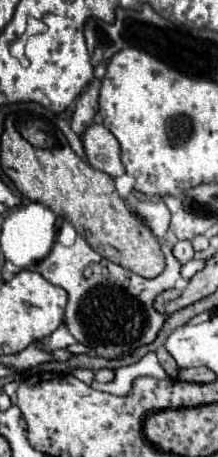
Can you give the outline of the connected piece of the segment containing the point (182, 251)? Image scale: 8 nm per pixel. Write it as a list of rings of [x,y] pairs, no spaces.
[[[180,240],[180,242],[176,242],[176,246],[174,246],[174,256],[176,256],[180,262],[192,260],[192,258],[194,258],[192,242],[190,242],[190,240]]]

